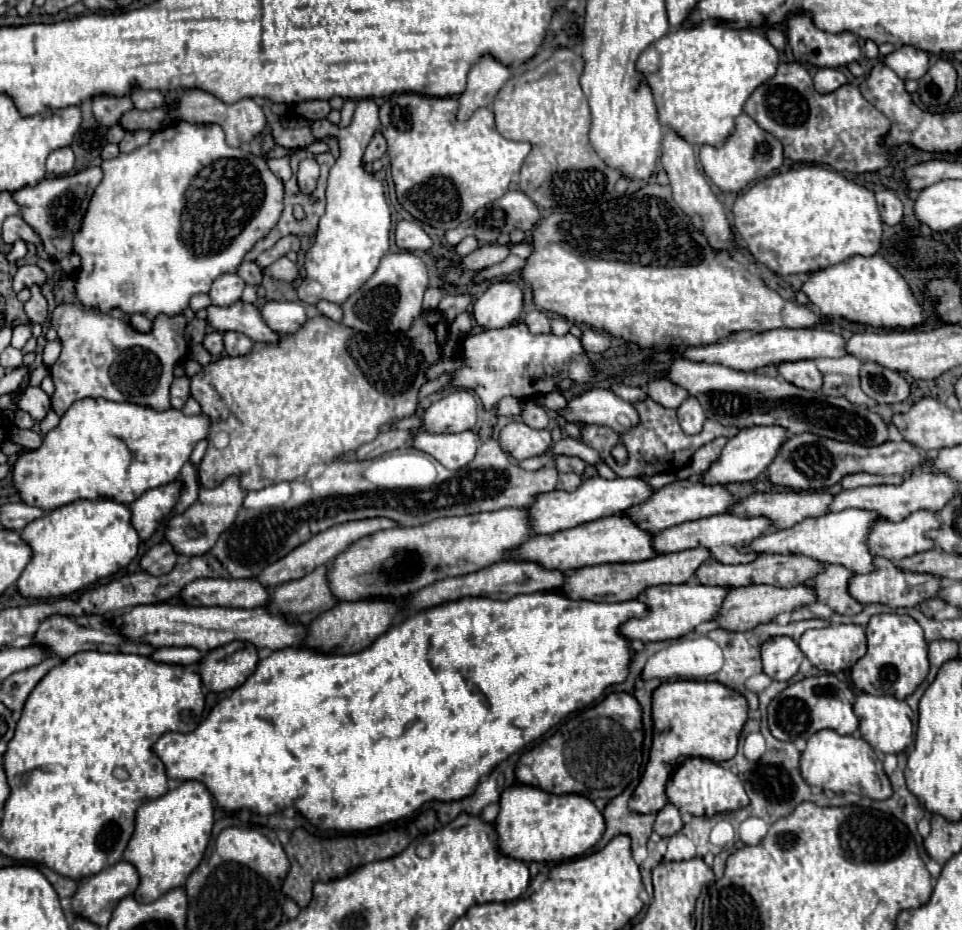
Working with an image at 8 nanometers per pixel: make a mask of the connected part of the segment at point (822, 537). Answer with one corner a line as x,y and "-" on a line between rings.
841,510
829,512
829,516
821,516
821,520
803,520
785,530
769,532
769,536
761,536
761,540
753,540
753,548
761,554
805,554
821,560
825,564
841,564
845,568
853,568
855,574
867,574
875,570
873,554
869,548
871,528
885,520
879,512
873,510

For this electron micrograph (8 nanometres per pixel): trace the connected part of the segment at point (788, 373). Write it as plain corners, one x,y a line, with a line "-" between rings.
797,360
797,362
781,362
777,364
779,376
783,376
789,384
799,386
803,390
819,390
821,388
821,372
813,364
813,360

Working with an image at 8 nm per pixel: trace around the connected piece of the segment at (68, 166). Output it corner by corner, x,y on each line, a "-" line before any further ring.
59,148
59,150
51,152
47,158
47,174
49,176
63,176
63,174
73,170
73,162
75,162
73,150
71,148

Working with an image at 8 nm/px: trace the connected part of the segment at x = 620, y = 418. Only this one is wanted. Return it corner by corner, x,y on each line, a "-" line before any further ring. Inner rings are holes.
603,388
585,390
573,396
563,410
557,410
557,414
569,422
603,424
617,434
625,434
639,422
639,416
631,402
625,402
611,390

